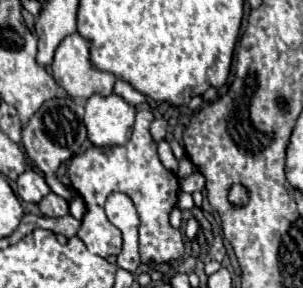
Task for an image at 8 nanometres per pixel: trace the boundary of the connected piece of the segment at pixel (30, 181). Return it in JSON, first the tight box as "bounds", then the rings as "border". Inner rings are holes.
{"bounds":[17,170,51,204],"border":[[[25,170],[17,180],[17,196],[25,202],[37,204],[49,192],[51,192],[51,188],[47,186],[45,178],[35,170]]]}

